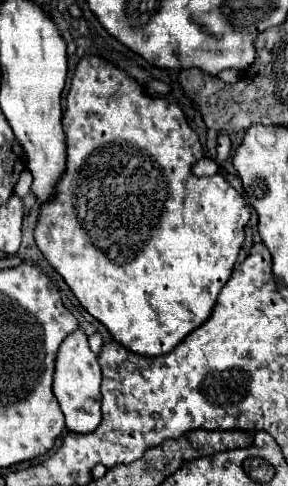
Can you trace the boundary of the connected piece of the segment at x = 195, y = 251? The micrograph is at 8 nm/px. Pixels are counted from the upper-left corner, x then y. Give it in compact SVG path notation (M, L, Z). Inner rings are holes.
M88 54L84 56L72 76L72 86L66 96L66 110L62 116L62 128L66 134L66 170L62 178L58 178L54 186L54 194L50 200L40 204L38 224L34 228L34 240L44 258L52 264L52 268L64 278L70 290L76 294L80 304L100 320L116 342L126 346L132 352L144 356L160 356L170 352L186 334L198 328L212 312L216 298L232 274L234 262L238 258L240 246L244 242L244 226L250 220L250 208L244 198L220 176L194 176L192 166L204 156L198 134L188 126L182 112L172 112L170 104L160 98L150 98L142 84L138 84L128 72L114 66L106 58Z

